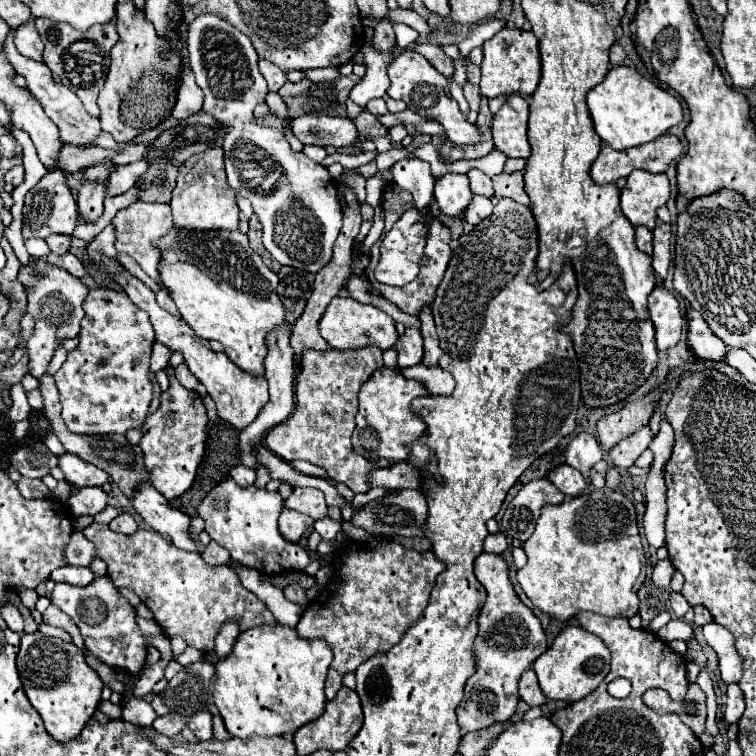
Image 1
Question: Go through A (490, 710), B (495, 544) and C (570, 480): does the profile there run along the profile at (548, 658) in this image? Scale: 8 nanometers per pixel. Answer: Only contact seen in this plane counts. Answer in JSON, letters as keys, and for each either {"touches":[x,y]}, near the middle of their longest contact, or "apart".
{"A":{"touches":[539,656]},"B":"apart","C":"apart"}

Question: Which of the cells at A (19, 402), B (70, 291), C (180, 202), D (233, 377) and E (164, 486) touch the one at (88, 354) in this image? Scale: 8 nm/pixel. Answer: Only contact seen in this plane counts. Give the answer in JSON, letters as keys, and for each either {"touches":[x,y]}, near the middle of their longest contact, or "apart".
{"A":"apart","B":{"touches":[84,313]},"C":"apart","D":{"touches":[142,310]},"E":{"touches":[144,421]}}

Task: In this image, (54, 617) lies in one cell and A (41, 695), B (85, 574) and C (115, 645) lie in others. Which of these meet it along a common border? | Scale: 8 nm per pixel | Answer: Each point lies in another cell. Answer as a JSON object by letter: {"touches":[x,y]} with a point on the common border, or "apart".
{"A":{"touches":[76,645]},"B":"apart","C":{"touches":[70,618]}}

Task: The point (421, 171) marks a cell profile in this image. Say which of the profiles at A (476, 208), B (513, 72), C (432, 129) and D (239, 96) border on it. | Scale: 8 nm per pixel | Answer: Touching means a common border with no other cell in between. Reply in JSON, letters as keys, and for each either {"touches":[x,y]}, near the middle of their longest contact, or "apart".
{"A":"apart","B":"apart","C":"apart","D":"apart"}

